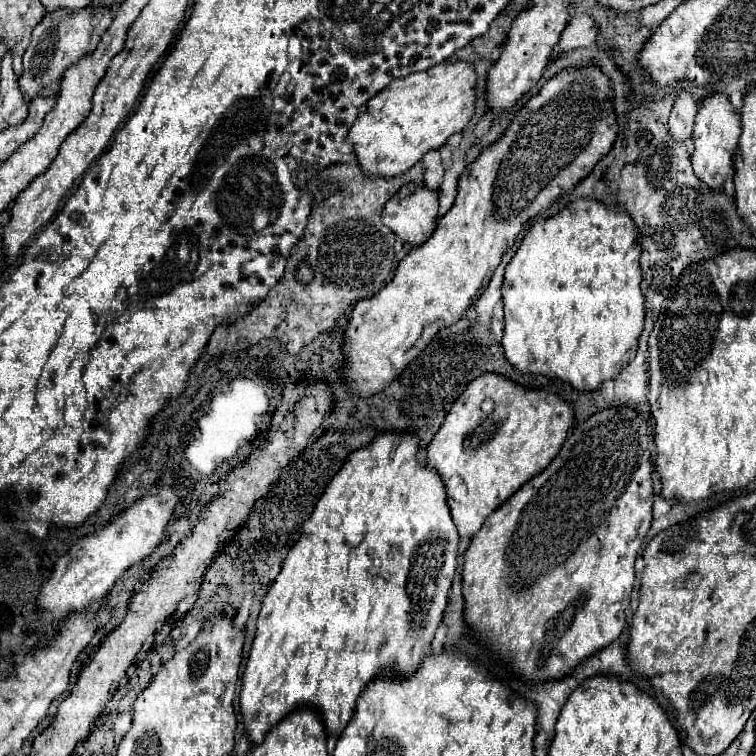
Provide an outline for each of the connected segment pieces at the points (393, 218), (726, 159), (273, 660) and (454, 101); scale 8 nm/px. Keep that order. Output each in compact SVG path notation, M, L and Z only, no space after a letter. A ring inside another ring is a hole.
M406 184L388 200L382 222L410 246L420 246L434 232L438 218L438 192L424 184Z
M724 92L708 94L698 106L698 114L696 114L696 122L694 122L692 166L694 166L696 176L702 182L708 182L710 188L722 188L724 180L734 174L732 158L734 158L734 150L738 146L738 138L740 138L740 118L738 118L736 110L732 108L728 96Z
M386 430L386 434L384 432L378 434L368 446L354 450L346 458L340 472L326 486L322 498L314 506L312 516L304 522L300 540L290 548L288 556L282 564L282 572L278 574L278 578L274 580L274 584L270 586L270 590L266 592L266 596L262 600L256 638L252 642L252 650L250 650L250 656L246 660L246 670L244 670L244 676L242 676L240 708L242 708L244 726L246 726L246 732L248 732L252 744L258 744L262 740L262 736L272 726L276 726L288 712L296 710L298 706L314 706L320 712L328 734L334 734L334 732L340 734L340 730L346 728L346 724L350 722L350 718L354 714L356 698L360 696L364 686L368 682L372 682L374 676L378 676L382 670L394 670L402 676L408 676L408 674L412 674L414 668L418 668L418 662L422 660L424 648L432 642L434 632L436 632L438 624L442 622L448 590L452 586L452 578L454 578L456 568L458 568L458 544L460 544L458 528L452 522L450 508L448 508L448 502L446 502L444 480L436 470L432 470L430 466L416 460L416 456L420 452L418 442L420 442L420 438L414 436L414 434L402 434L402 432Z
M466 60L450 64L442 62L390 82L380 94L362 106L358 120L350 128L348 140L354 142L354 152L364 174L382 174L384 178L390 178L392 174L404 174L410 170L410 166L414 166L426 152L442 148L450 134L464 130L474 116L474 104L474 64Z

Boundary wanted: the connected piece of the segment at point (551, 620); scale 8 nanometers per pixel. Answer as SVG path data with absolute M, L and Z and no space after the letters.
M618 406L618 408L604 408L596 414L592 414L586 422L576 426L560 454L550 462L550 466L534 476L526 486L522 486L518 492L514 492L514 498L502 502L484 522L480 532L472 538L470 548L464 554L464 600L466 600L466 622L472 626L478 638L488 642L488 648L502 658L510 668L522 676L524 680L538 684L542 678L550 678L550 674L566 674L566 670L574 670L580 660L586 660L586 656L592 656L602 646L608 646L614 642L624 626L626 626L626 610L632 600L632 588L636 580L636 554L644 542L646 532L652 524L652 452L648 446L648 426L646 418L640 410L634 410L630 406Z

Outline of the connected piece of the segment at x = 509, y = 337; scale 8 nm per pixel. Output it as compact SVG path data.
M576 198L558 210L556 216L536 220L522 238L514 258L506 266L502 286L504 298L504 338L502 346L508 362L526 374L546 374L560 378L574 388L594 390L634 358L638 338L644 328L644 296L640 290L640 250L638 228L626 210L594 198Z

